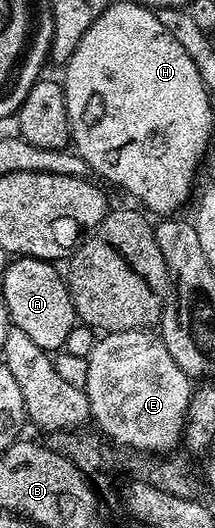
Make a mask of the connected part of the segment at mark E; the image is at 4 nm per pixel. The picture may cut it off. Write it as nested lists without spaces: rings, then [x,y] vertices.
[[[153,330],[114,331],[101,336],[87,358],[87,385],[94,423],[123,448],[164,455],[183,440],[191,378]]]

